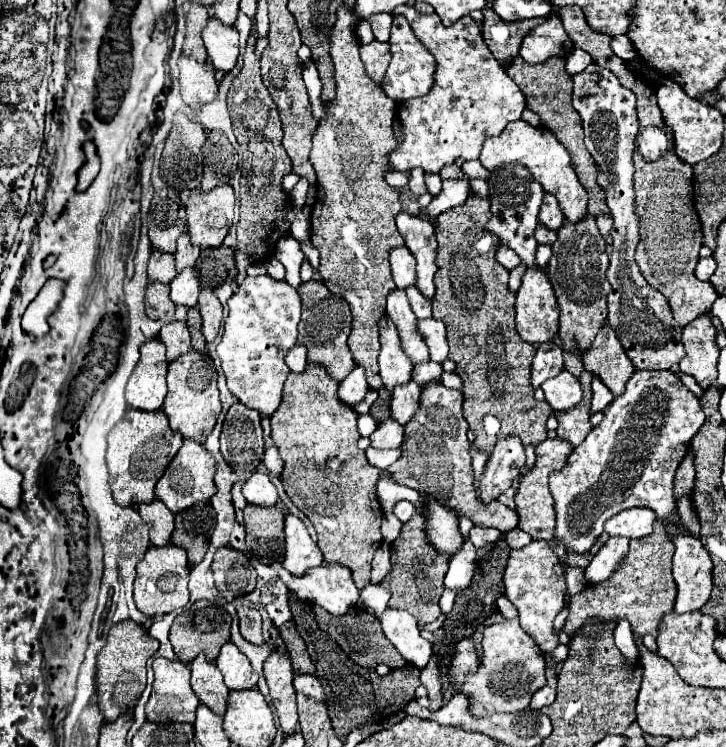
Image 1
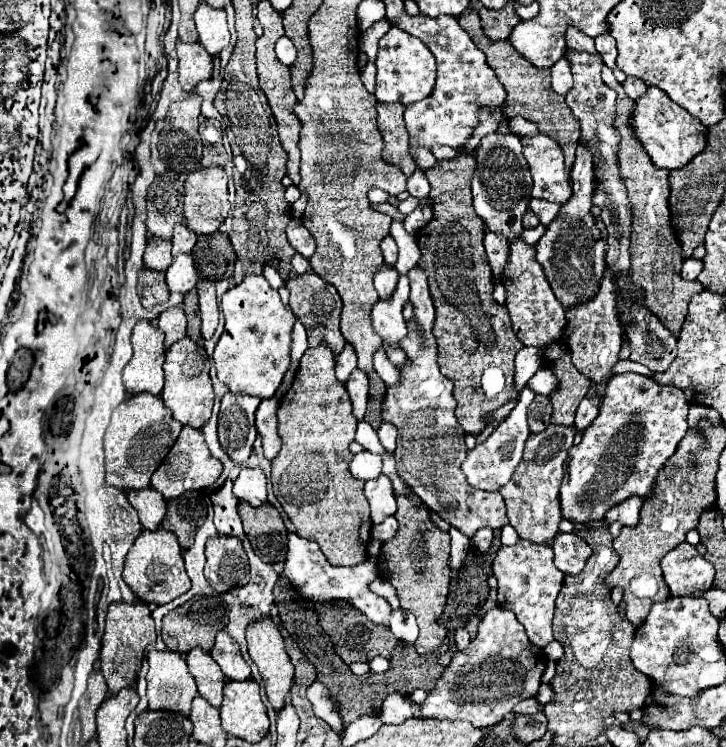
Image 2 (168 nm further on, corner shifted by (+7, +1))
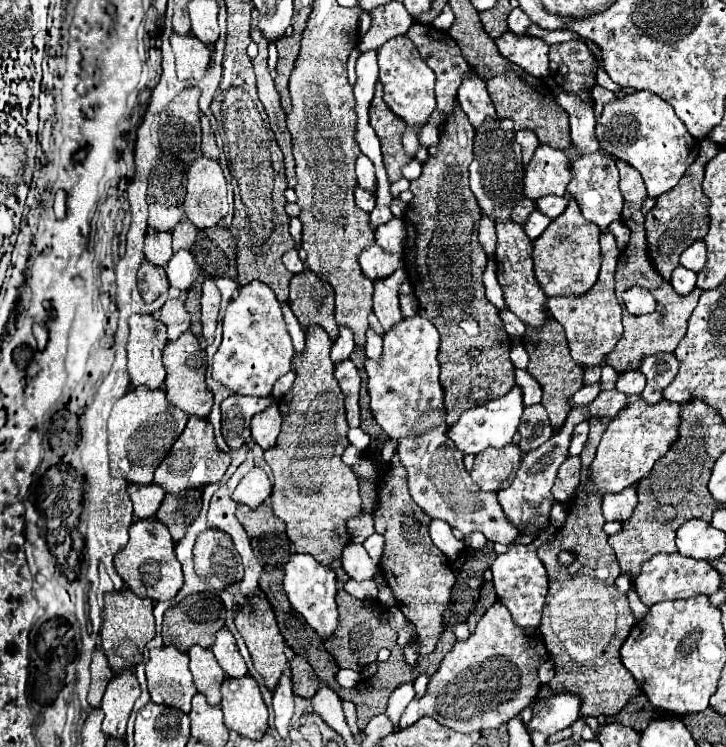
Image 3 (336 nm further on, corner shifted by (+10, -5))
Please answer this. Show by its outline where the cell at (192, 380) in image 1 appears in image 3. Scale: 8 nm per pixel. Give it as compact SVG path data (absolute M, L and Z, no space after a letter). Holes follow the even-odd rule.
M182 333L176 341L168 343L164 347L162 353L164 359L164 367L166 367L166 381L164 381L164 389L166 389L166 399L170 405L182 409L188 417L190 415L198 415L198 417L208 417L214 397L210 393L210 389L204 383L204 375L206 375L206 351L200 347L200 341L190 333Z

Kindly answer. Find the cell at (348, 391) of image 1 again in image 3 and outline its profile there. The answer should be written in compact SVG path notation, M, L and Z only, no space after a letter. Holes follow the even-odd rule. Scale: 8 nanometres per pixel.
M340 327L340 335L338 339L334 341L332 345L332 351L330 351L330 359L332 363L342 363L342 359L348 359L350 353L354 351L354 339L352 339L352 331L346 329L346 327Z

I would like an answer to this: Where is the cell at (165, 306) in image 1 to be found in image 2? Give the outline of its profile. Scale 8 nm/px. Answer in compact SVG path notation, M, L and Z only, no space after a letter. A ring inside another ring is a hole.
M143 267L139 273L139 293L141 293L141 303L145 305L145 309L153 309L155 305L165 303L169 297L165 275L161 271Z

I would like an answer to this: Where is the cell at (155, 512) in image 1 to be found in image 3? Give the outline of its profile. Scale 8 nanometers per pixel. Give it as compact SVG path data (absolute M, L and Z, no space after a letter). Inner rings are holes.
M150 483L150 485L128 485L128 495L134 503L136 519L152 519L164 499L164 489Z

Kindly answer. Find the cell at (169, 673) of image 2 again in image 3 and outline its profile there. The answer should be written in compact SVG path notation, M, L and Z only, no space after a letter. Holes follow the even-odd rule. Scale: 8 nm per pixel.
M176 647L150 649L146 679L154 703L190 713L190 701L196 695L196 687L192 683L186 653L180 653Z

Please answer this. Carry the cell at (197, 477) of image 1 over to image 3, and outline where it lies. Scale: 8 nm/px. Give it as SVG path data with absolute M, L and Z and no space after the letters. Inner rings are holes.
M190 417L186 423L186 429L176 439L176 443L170 449L170 453L166 455L166 459L154 471L154 483L158 483L166 493L178 495L180 491L186 491L186 489L200 489L204 485L222 481L228 465L230 465L230 455L222 453L216 447L212 425L208 423L208 419Z

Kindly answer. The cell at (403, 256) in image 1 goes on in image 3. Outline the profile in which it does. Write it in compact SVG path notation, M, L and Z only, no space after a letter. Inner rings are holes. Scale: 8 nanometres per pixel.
M394 217L392 221L378 225L376 227L376 243L386 251L386 253L402 253L404 243L406 243L406 227L404 221Z

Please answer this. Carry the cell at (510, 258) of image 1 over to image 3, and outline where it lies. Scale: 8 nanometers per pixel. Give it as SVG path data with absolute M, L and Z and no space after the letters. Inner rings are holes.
M482 217L478 233L480 233L480 237L478 237L480 245L484 247L486 255L494 257L494 251L496 251L496 225L494 225L494 221L488 217Z

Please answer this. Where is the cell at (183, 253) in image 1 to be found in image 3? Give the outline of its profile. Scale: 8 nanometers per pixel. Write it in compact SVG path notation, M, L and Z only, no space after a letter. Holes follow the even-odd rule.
M188 219L180 221L172 229L172 237L174 237L174 245L172 247L174 247L174 251L178 251L178 249L190 249L192 243L194 243L194 239L196 239L196 233L198 233L198 229Z

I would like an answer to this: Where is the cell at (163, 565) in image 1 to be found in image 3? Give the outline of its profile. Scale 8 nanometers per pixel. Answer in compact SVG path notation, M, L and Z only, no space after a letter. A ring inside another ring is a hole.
M156 517L136 521L130 527L128 547L124 547L116 555L114 567L130 591L134 591L140 597L152 599L156 603L158 601L172 601L184 583L182 567L180 567L176 553L174 553L174 541L172 541L168 529Z

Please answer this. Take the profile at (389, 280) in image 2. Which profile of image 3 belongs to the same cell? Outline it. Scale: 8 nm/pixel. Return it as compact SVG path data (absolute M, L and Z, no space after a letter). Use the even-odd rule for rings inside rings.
M370 245L362 251L360 255L360 267L364 271L364 275L370 281L378 281L378 279L386 279L388 275L392 275L398 267L404 265L402 255L400 253L386 253L382 251L378 245Z

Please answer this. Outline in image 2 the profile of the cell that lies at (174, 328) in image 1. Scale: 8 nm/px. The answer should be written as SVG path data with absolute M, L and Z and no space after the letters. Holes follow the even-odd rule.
M171 307L157 317L157 327L165 331L165 345L171 347L175 341L187 335L187 317L183 307Z

